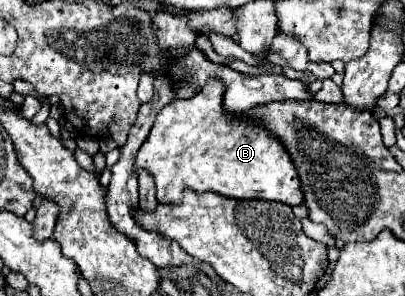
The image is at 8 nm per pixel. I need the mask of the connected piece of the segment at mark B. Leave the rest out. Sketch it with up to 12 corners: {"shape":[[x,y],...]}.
{"shape":[[223,84],[157,114],[135,158],[157,202],[185,190],[301,204],[259,124],[229,122]]}

